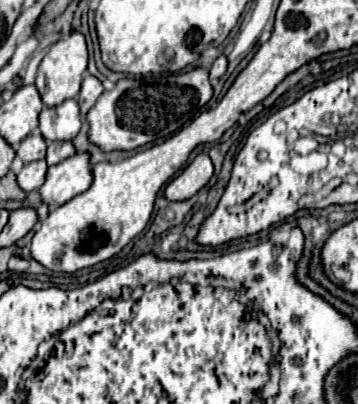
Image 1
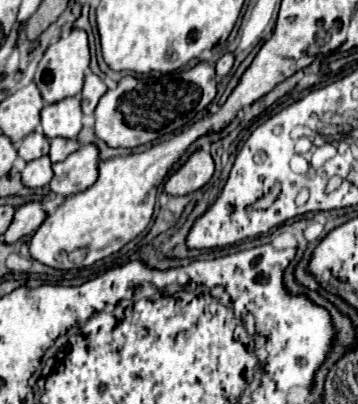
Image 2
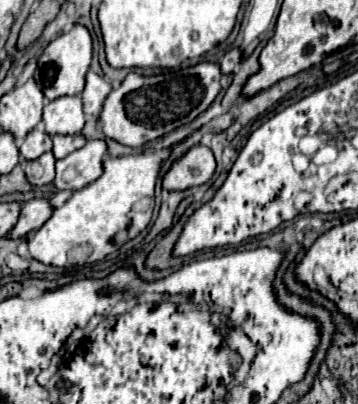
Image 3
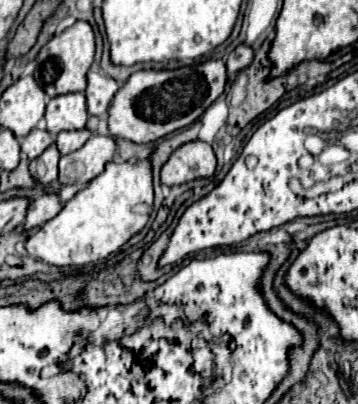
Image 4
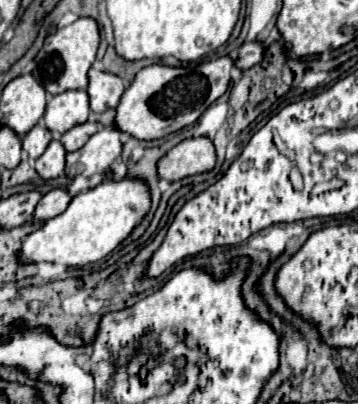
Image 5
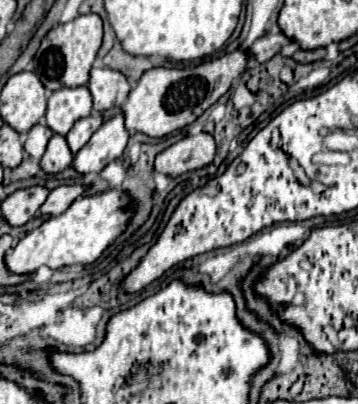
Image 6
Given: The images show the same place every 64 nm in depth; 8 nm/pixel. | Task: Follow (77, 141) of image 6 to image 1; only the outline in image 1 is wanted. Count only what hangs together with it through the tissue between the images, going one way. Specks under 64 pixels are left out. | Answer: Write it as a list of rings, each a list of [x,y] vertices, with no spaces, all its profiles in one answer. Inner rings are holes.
[[[56,140],[52,144],[48,144],[48,154],[46,154],[46,162],[48,166],[52,164],[58,164],[70,156],[76,154],[76,148],[72,142],[62,142],[62,140]]]

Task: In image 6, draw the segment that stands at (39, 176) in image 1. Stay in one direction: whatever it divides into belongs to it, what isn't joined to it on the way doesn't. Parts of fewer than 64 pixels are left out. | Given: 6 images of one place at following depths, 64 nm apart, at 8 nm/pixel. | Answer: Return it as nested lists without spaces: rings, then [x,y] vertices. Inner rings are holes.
[[[54,134],[50,138],[50,142],[48,142],[48,148],[46,148],[44,156],[42,156],[40,166],[48,174],[56,174],[56,172],[66,170],[72,164],[72,160],[74,160],[74,154],[70,152],[66,138],[60,136],[60,134]]]

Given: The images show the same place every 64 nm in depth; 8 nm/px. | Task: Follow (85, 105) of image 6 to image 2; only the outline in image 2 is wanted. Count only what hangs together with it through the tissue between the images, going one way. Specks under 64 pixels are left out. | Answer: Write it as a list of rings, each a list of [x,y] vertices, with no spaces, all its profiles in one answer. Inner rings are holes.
[[[76,96],[42,108],[42,130],[48,138],[76,138],[82,130],[82,108]]]

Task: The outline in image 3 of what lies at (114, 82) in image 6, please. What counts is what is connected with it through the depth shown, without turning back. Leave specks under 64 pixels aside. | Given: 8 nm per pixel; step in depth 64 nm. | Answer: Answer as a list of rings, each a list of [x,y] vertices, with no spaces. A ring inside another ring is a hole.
[[[88,72],[86,74],[86,88],[82,92],[82,102],[84,102],[84,112],[88,116],[100,116],[100,108],[104,104],[104,100],[108,98],[108,94],[112,92],[112,84],[108,80],[104,80],[102,76],[98,76],[96,72]]]

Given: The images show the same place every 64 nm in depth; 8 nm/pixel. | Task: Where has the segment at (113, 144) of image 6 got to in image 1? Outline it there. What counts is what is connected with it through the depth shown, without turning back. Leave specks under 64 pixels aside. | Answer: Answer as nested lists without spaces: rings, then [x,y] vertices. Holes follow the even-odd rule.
[[[78,152],[68,160],[48,168],[46,182],[38,190],[48,206],[60,206],[82,194],[92,184],[90,152]]]

